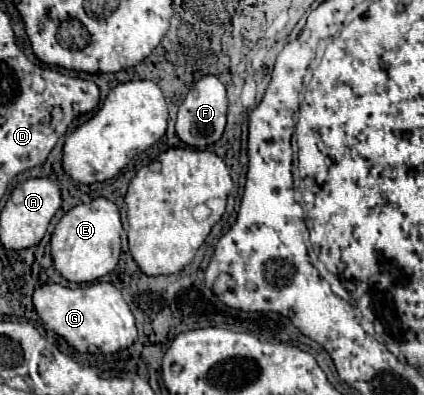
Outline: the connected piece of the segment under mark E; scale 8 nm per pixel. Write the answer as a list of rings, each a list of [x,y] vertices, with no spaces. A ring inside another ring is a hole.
[[[94,198],[88,204],[78,204],[68,210],[52,232],[52,260],[54,268],[70,282],[94,282],[110,274],[120,260],[120,212],[108,198]]]

